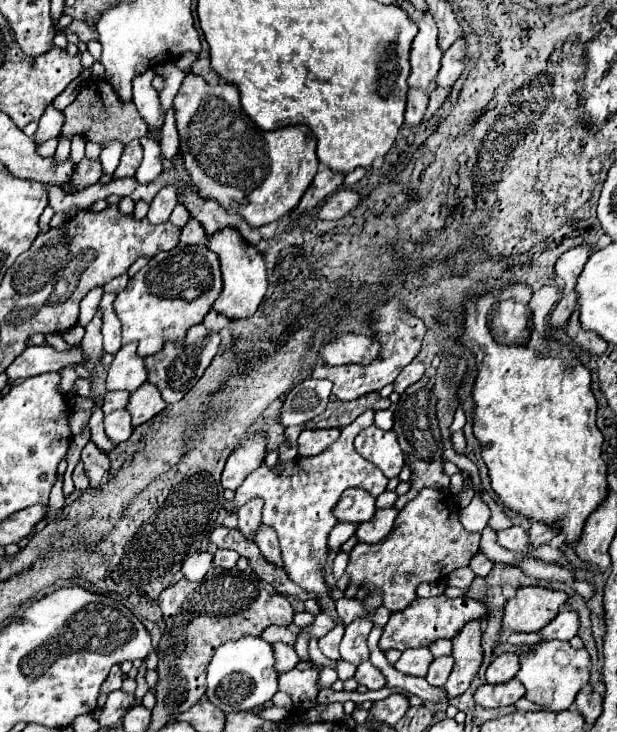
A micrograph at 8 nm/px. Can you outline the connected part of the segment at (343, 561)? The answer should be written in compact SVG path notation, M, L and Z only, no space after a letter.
M339 552L335 556L335 560L333 560L333 576L335 576L335 580L339 580L343 576L345 566L347 566L347 558L349 558L349 554L345 554L345 552Z

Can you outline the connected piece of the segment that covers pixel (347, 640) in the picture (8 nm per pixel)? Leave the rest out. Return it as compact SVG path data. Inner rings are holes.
M357 618L349 626L345 626L345 636L341 640L341 658L353 666L369 660L367 636L373 628L373 622L367 618Z

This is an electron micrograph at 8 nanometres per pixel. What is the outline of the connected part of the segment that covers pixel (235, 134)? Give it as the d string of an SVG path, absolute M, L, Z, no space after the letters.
M187 72L175 100L173 100L183 166L191 176L191 182L197 186L197 192L203 200L215 200L227 212L243 216L251 228L261 228L271 224L285 214L289 214L301 200L303 192L309 188L313 176L317 174L317 156L315 156L315 136L307 126L285 126L279 130L259 130L255 122L243 112L239 88L231 82L219 82L211 86L203 76Z

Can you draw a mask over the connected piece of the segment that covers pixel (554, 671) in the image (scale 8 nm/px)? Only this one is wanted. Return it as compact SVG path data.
M559 640L529 646L529 652L519 656L519 664L521 668L515 674L515 678L525 686L525 698L535 702L543 710L551 712L567 710L573 704L579 690L591 678L587 650L585 648L575 650L569 646L569 642L559 642Z

